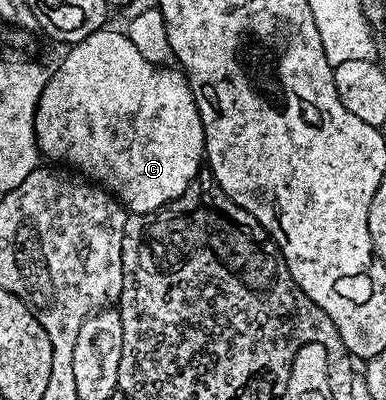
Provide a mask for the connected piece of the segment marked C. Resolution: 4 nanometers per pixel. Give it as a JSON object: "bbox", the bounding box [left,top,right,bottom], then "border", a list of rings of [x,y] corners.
{"bbox":[35,34,205,214],"border":[[[96,34],[82,44],[70,45],[66,49],[67,57],[60,62],[59,69],[54,69],[51,72],[51,80],[41,94],[39,109],[35,112],[35,137],[39,142],[39,151],[44,157],[52,156],[53,159],[60,160],[60,162],[55,161],[60,165],[68,164],[68,166],[63,166],[74,170],[80,177],[106,188],[123,205],[128,213],[142,214],[145,212],[155,212],[159,208],[164,208],[169,202],[173,202],[183,191],[196,183],[198,176],[195,175],[199,172],[199,164],[201,168],[205,160],[201,114],[195,105],[195,99],[191,93],[187,77],[183,75],[182,71],[176,70],[171,66],[160,66],[153,62],[145,62],[145,58],[141,58],[141,54],[135,52],[135,47],[127,43],[126,35],[103,35]]]}

